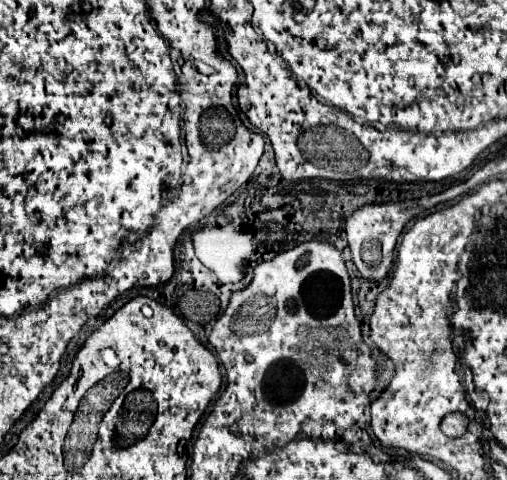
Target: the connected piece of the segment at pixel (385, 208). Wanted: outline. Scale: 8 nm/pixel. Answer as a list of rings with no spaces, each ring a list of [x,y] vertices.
[[[371,202],[359,210],[355,210],[347,222],[345,232],[349,240],[349,248],[353,252],[353,260],[357,270],[363,274],[363,278],[379,282],[387,276],[391,262],[393,262],[393,250],[397,244],[397,238],[409,218],[413,218],[413,208],[407,208],[407,202]]]

